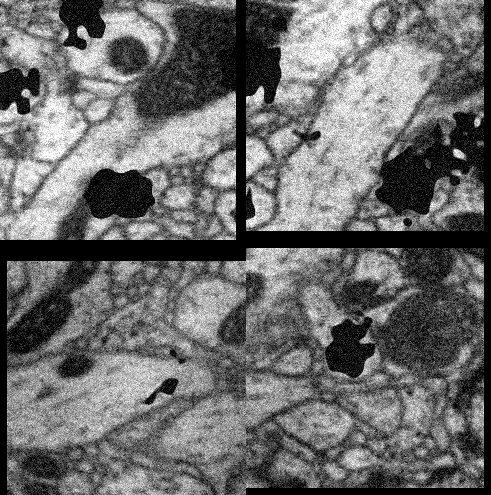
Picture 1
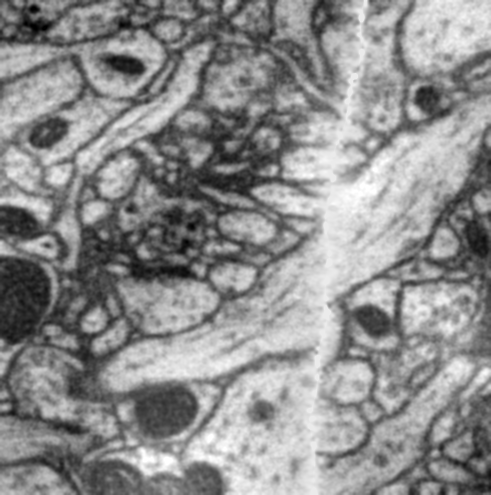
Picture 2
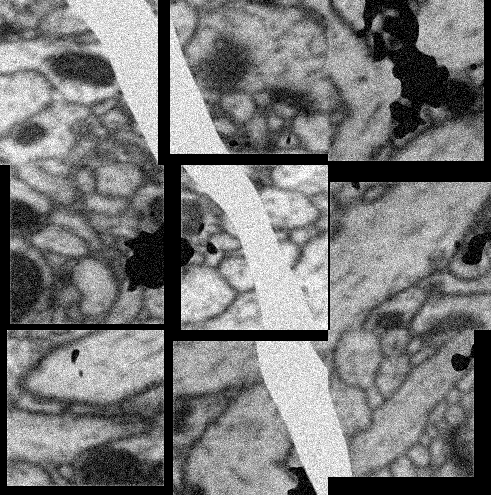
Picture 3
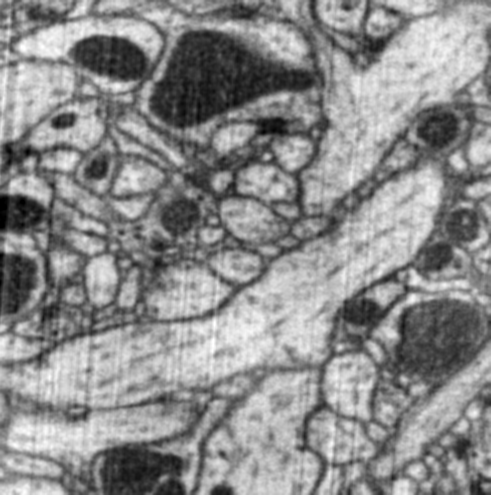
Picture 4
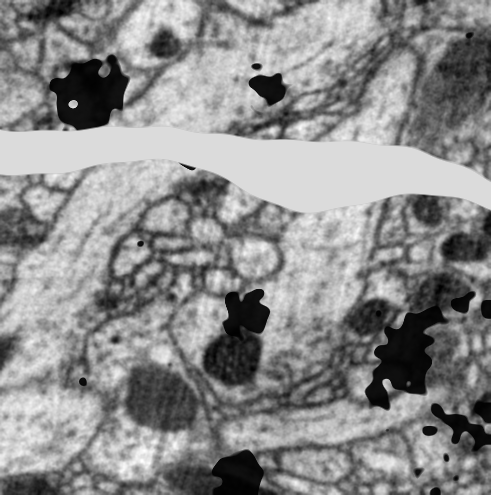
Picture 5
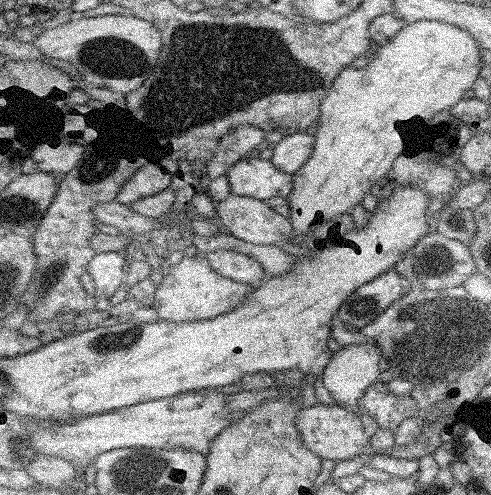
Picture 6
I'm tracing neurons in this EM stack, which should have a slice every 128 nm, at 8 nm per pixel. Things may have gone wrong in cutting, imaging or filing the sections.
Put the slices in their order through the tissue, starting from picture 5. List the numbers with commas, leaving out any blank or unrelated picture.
5, 1, 6, 4, 3, 2

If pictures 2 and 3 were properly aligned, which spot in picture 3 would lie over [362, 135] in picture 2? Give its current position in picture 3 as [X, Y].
[379, 127]

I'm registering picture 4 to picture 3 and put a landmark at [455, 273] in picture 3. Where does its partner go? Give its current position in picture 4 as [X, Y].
[428, 270]

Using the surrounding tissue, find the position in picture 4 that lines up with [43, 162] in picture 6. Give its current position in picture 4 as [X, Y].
[43, 162]

